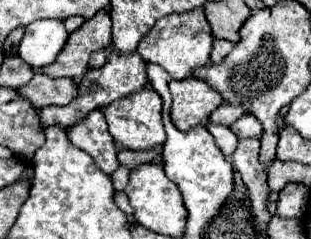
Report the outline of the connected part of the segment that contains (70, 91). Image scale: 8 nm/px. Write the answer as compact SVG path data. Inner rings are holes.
M35 73L33 79L19 89L19 95L29 99L35 109L49 105L67 105L77 97L77 83L71 77L51 79L43 73Z

